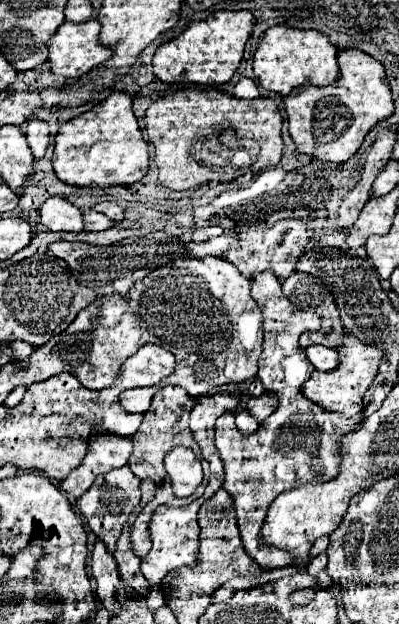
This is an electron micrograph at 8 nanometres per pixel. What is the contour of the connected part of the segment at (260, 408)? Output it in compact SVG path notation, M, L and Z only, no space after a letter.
M264 391L260 397L248 397L248 401L246 401L246 409L248 409L248 413L250 415L254 415L256 417L256 421L258 423L262 423L266 417L270 417L274 411L276 411L276 407L278 407L278 397L274 395L274 393L270 393L270 391Z

